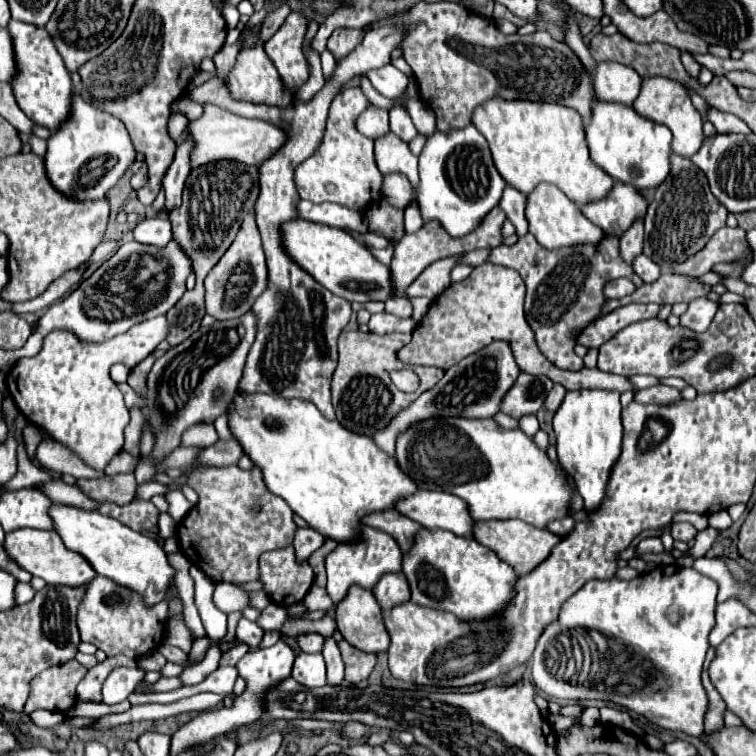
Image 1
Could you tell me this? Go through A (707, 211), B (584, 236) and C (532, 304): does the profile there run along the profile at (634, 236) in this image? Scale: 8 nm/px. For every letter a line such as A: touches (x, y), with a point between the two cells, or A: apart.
A: touches (643, 234)
B: apart
C: touches (620, 252)

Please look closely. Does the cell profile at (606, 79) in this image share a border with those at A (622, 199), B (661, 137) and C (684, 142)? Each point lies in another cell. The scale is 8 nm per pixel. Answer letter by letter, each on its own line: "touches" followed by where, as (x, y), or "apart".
A: apart
B: touches (612, 101)
C: touches (638, 92)

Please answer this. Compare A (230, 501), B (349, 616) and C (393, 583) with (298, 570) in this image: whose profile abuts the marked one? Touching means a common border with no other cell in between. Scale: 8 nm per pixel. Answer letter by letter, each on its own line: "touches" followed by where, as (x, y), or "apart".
A: touches (265, 551)
B: apart
C: apart

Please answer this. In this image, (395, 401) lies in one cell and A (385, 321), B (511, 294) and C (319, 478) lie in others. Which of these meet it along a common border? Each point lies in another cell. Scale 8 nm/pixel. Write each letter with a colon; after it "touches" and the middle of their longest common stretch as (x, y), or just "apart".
A: touches (389, 332)
B: touches (414, 365)
C: touches (352, 431)

